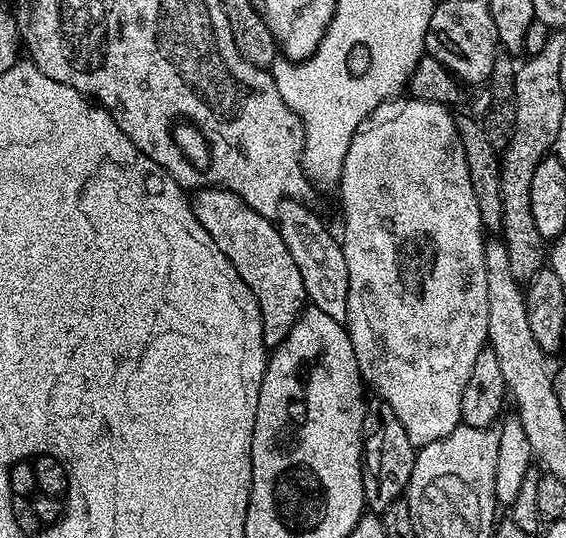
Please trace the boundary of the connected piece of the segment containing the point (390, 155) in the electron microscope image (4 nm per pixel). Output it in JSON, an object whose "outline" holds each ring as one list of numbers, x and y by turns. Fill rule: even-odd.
{"outline":[[395,97,387,102,381,103,368,118,361,123,352,137,352,145,348,145,348,157,344,157,344,169,342,170,342,181,340,192,342,191,342,235,340,242,344,253,344,265,348,265,348,301,346,302,346,321,345,329,350,335,352,349,356,353,356,361,360,365,363,384,377,398,383,399,388,405,392,405,392,413,404,425,404,433,408,433,408,441,415,449,424,445,432,445,432,441,440,441,448,437,462,423,460,413,460,401,464,397,464,385,468,385,468,376,472,373,472,365,476,365,476,357,480,357,483,347,488,343,488,277,486,276,486,266,484,265,484,253,486,252,487,240,482,239,484,228,480,217,480,205,476,205,476,193,472,193,472,177,468,177,468,161,464,157,464,145,460,141,460,133,454,124,454,115,451,108,444,103,429,103,409,97]]}

